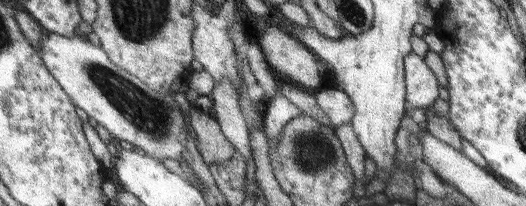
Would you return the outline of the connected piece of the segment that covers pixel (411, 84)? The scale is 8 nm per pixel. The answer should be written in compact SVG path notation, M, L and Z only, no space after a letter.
M417 54L405 58L407 96L414 108L427 109L439 100L440 82L425 59Z

